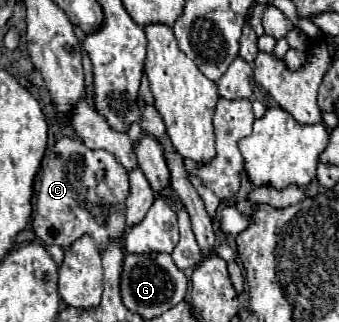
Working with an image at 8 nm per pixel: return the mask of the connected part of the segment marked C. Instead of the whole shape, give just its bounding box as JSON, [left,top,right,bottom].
[33,137,129,253]

